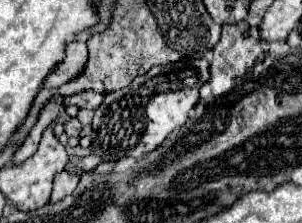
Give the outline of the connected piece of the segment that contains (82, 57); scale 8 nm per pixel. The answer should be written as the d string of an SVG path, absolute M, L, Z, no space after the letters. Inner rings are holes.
M70 42L66 46L66 58L62 60L62 64L50 72L50 76L46 76L44 86L42 88L56 88L62 86L64 82L68 82L72 76L80 74L84 70L88 62L88 50L86 50L86 42Z

